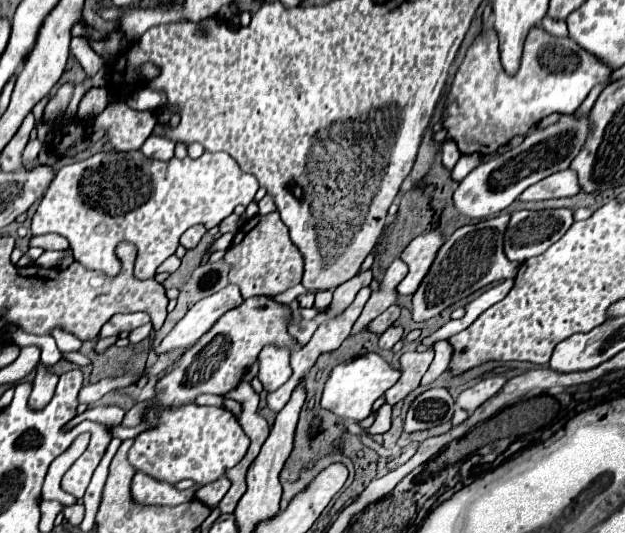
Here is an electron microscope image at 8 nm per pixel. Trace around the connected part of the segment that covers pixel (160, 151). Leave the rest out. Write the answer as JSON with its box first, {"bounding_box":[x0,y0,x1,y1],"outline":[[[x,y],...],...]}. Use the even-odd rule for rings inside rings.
{"bounding_box":[141,135,175,161],"outline":[[[151,135],[145,145],[141,147],[141,153],[149,159],[157,159],[157,161],[169,161],[173,157],[173,149],[175,143],[163,135]]]}

